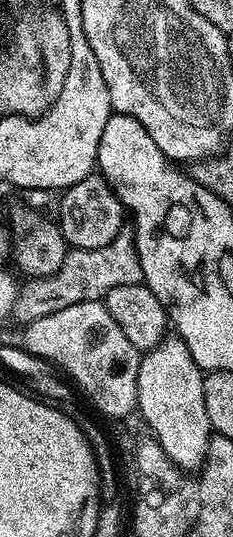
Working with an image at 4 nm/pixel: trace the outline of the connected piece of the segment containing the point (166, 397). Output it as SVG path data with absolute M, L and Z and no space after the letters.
M166 337L158 347L142 354L137 382L137 411L153 430L150 431L152 438L171 457L171 461L187 469L204 462L211 438L207 405L203 405L204 380L201 367L195 365L195 357L191 357L191 349L187 349L182 339Z

